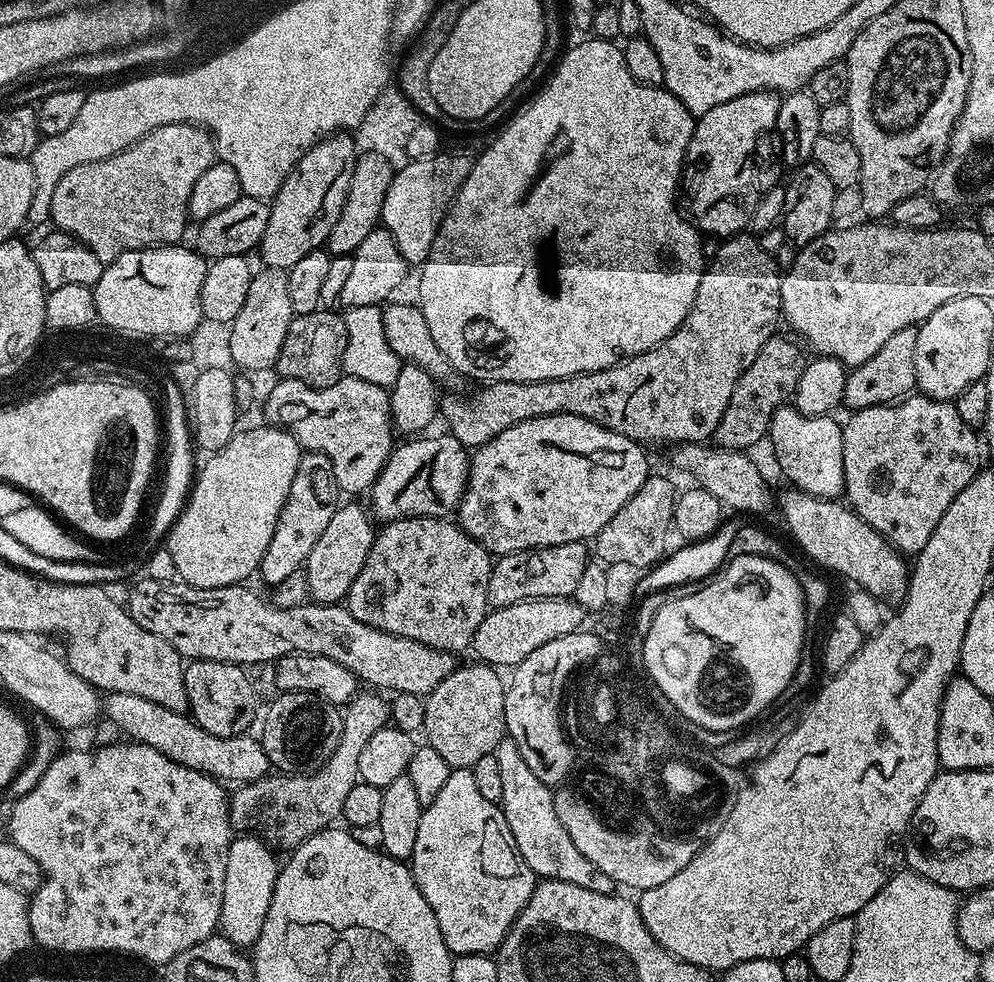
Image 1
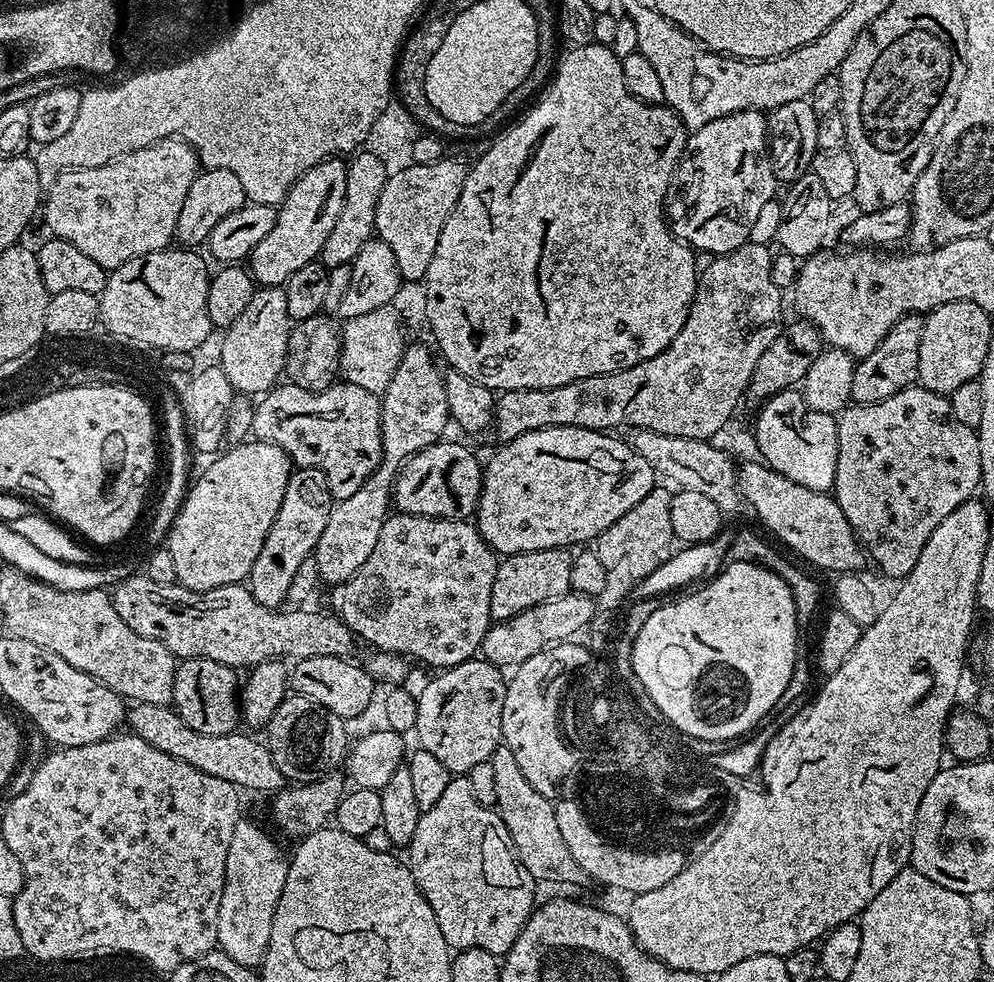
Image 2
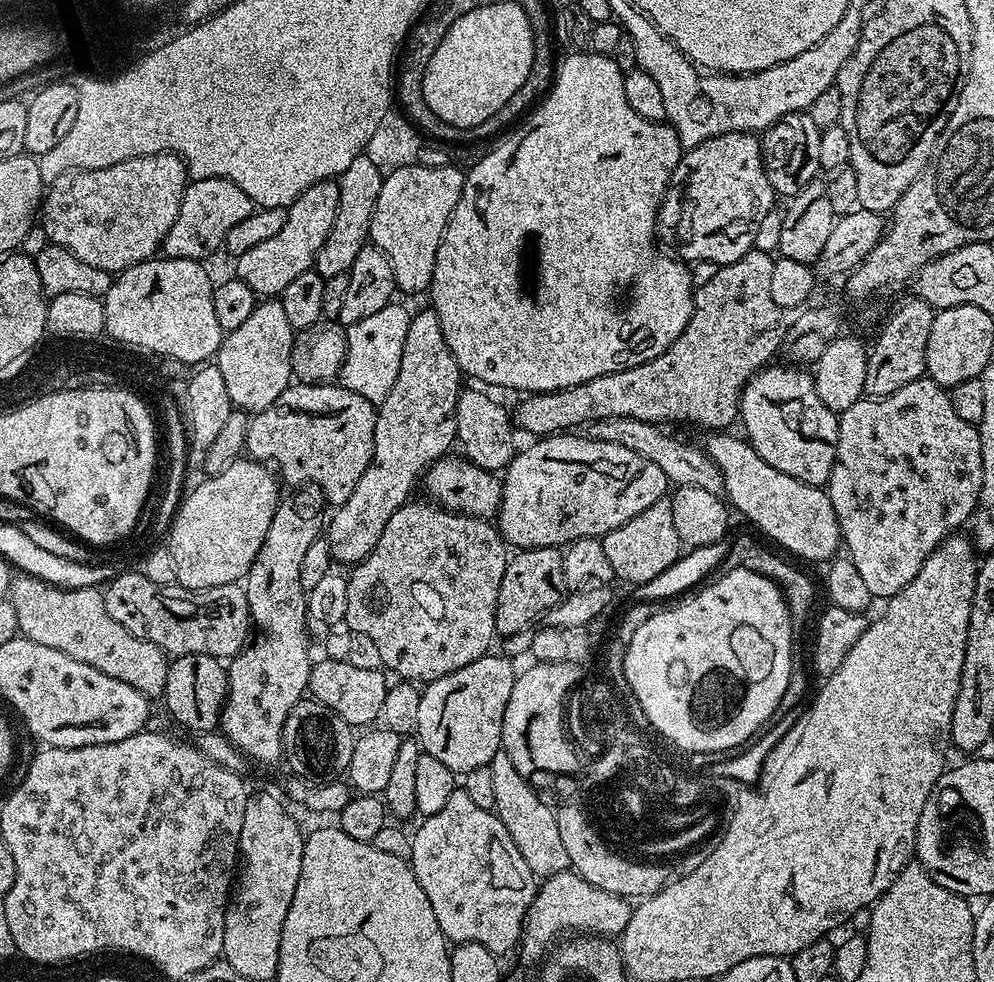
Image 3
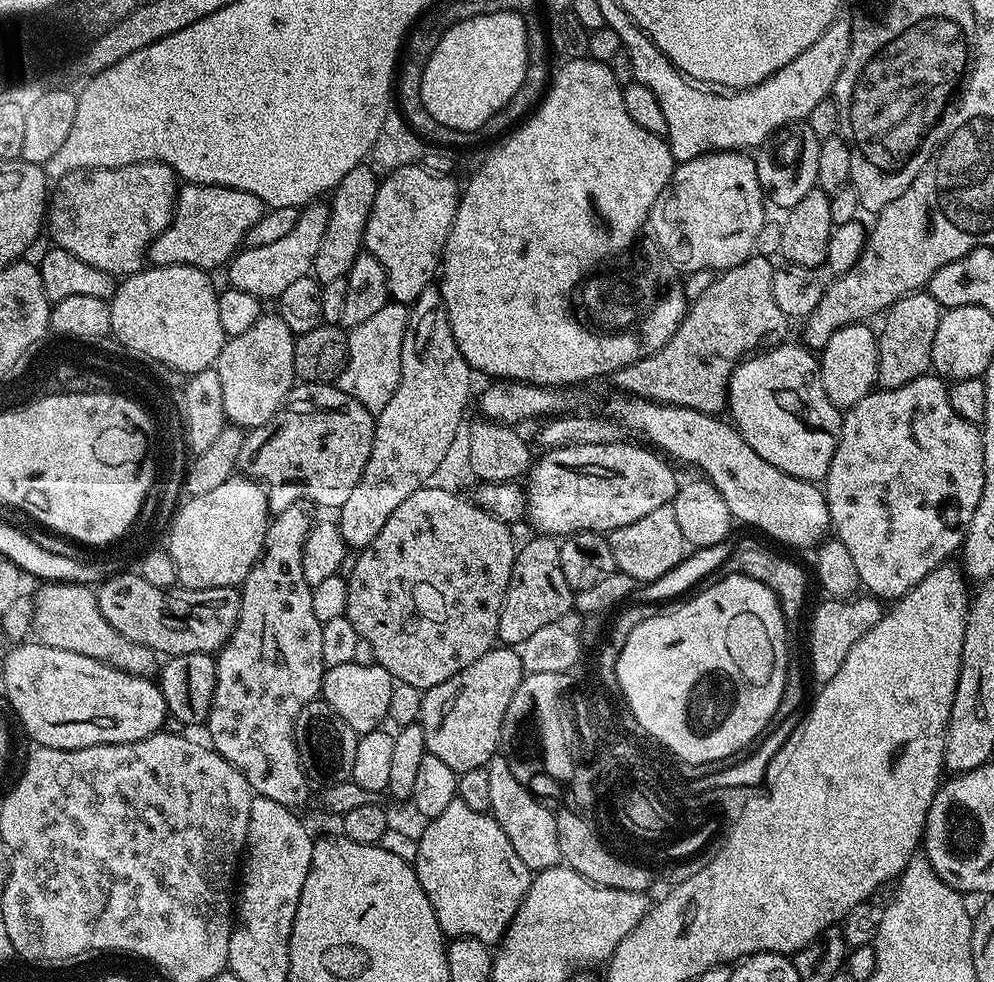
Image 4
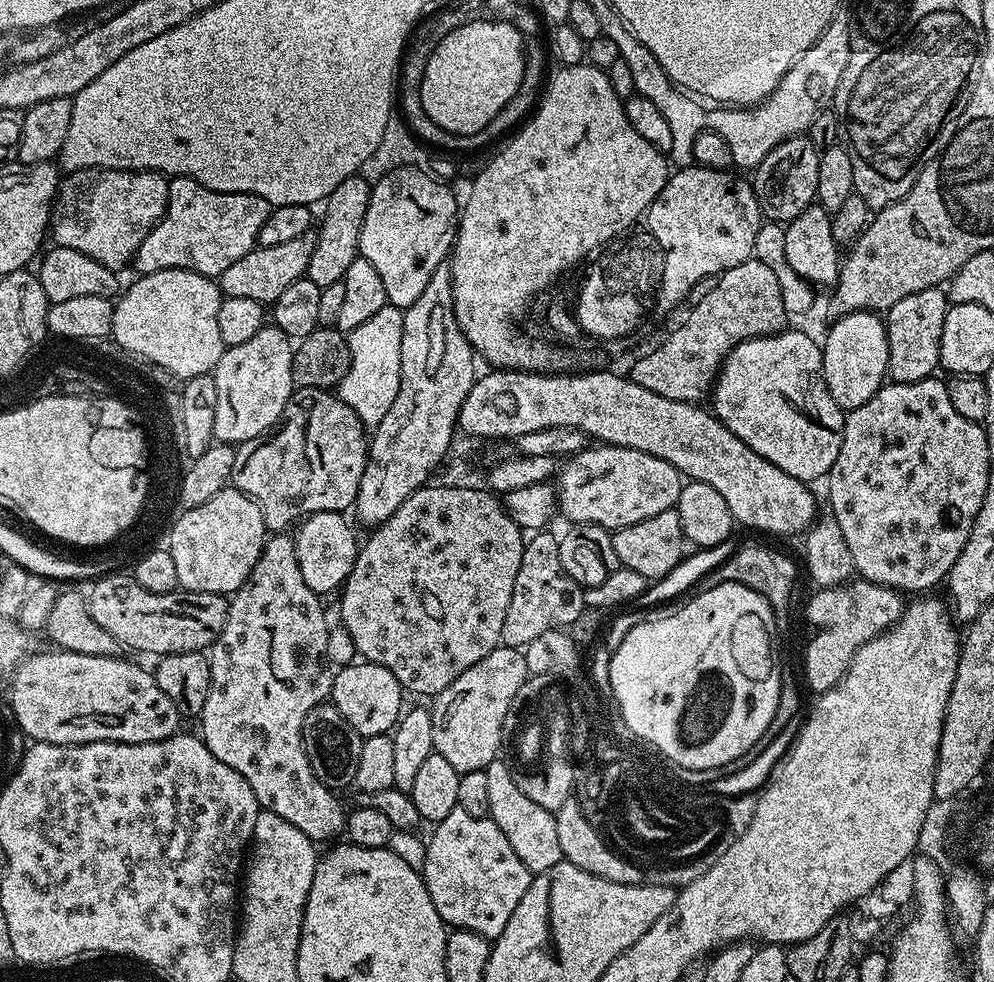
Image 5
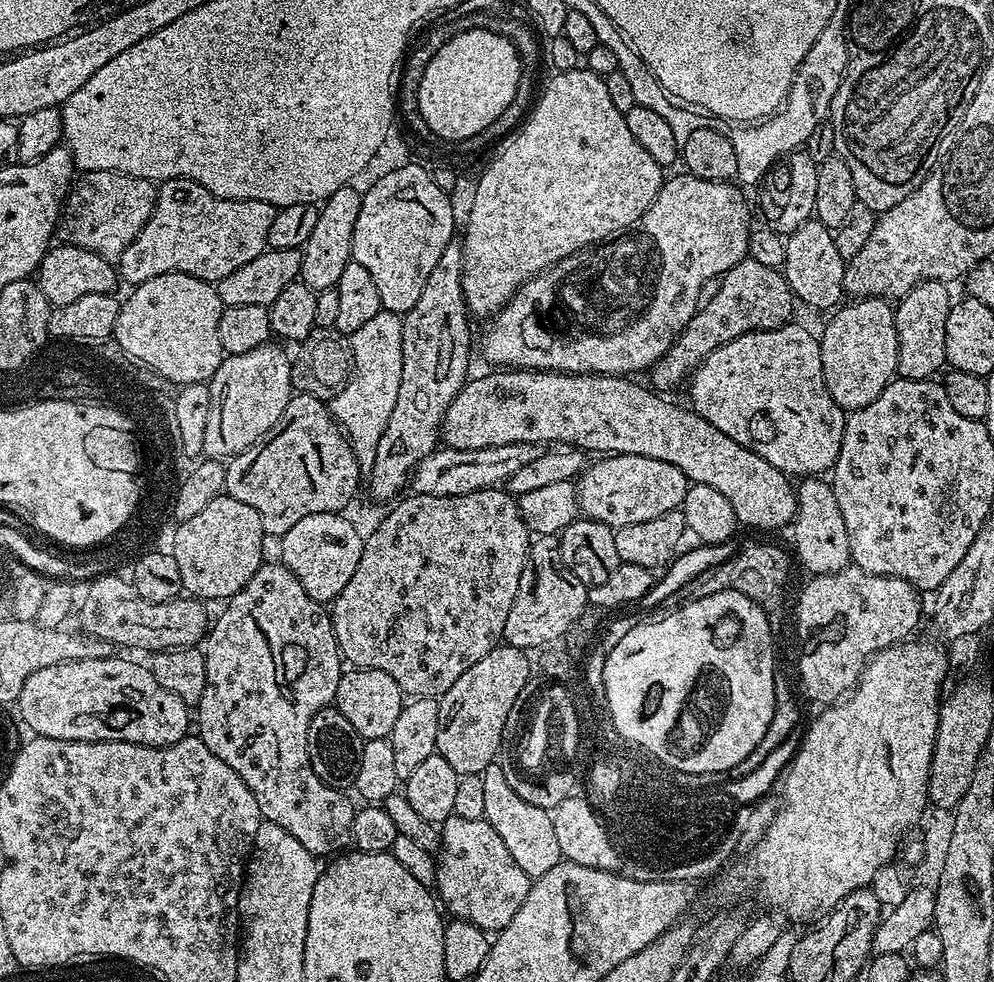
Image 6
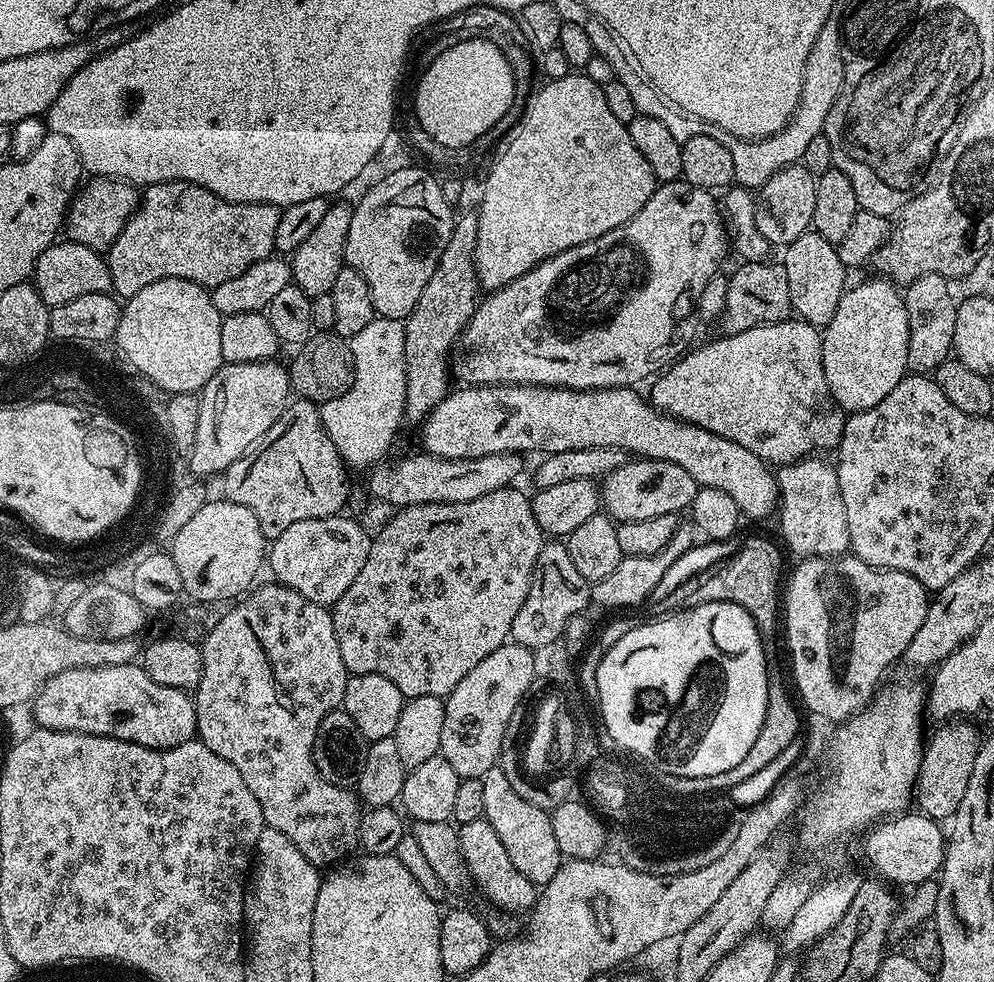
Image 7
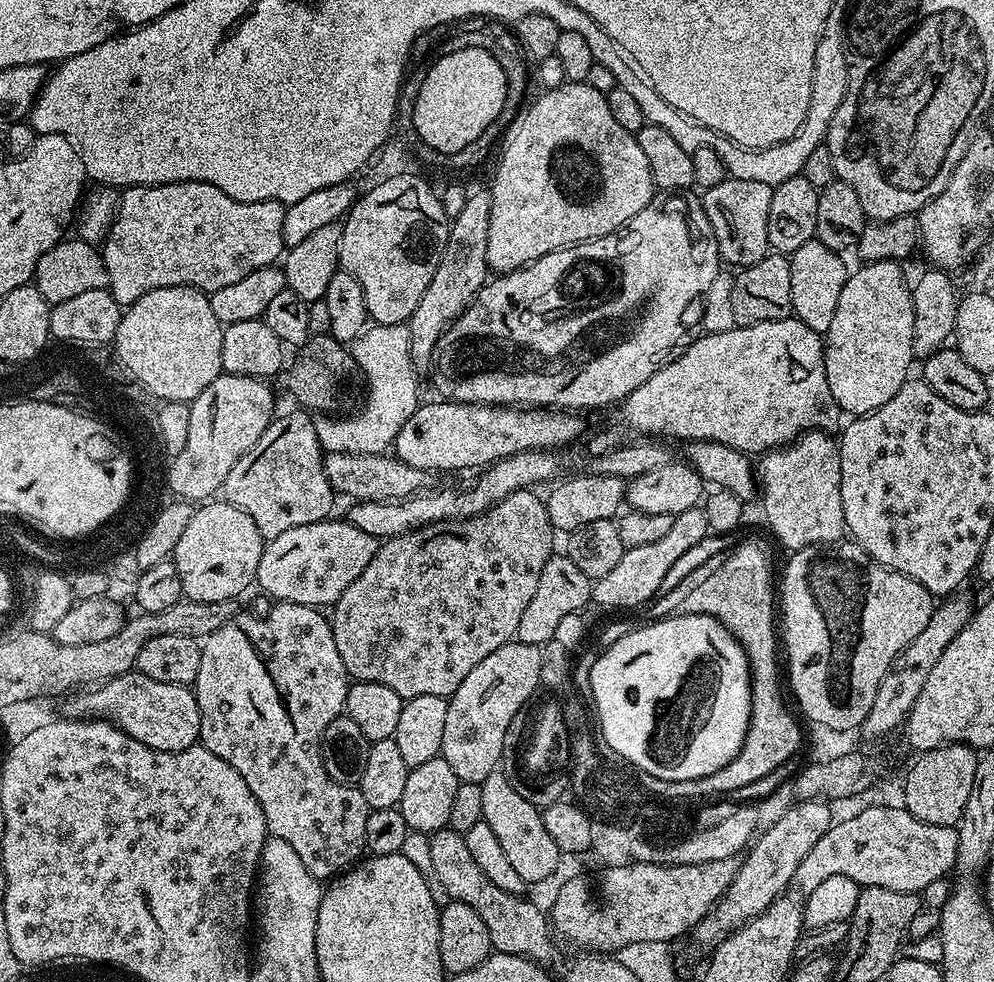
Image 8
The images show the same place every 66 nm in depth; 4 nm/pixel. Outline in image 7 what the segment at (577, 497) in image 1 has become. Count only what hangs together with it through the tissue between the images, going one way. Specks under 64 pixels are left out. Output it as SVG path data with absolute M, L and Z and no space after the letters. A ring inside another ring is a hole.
M629 459L618 470L603 477L602 504L613 520L641 520L658 518L658 514L680 514L691 509L698 485L682 466L665 460Z

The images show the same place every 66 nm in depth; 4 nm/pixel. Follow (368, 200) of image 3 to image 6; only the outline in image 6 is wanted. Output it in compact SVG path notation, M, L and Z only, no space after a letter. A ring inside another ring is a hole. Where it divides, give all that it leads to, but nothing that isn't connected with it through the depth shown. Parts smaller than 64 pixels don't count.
M351 186L334 190L328 200L319 205L318 222L314 226L314 234L304 243L300 252L299 279L310 286L316 293L335 288L338 278L342 278L342 270L353 260L352 243L354 242L354 222L358 222L358 210L362 210L363 195Z

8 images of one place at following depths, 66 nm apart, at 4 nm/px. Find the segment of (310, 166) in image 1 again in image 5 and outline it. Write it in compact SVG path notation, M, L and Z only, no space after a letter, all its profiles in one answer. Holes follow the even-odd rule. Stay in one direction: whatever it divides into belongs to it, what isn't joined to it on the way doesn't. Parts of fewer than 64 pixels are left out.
M309 230L291 242L285 242L282 246L270 246L253 248L250 254L246 254L234 266L229 266L220 275L218 283L224 296L234 298L254 298L254 302L271 306L276 303L278 294L290 286L290 282L298 282L305 279L310 266L310 254L314 254L316 245L316 232Z

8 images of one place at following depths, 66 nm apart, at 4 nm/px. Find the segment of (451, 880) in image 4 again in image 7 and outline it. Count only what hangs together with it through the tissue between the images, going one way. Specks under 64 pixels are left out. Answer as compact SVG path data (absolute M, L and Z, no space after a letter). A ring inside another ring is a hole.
M488 820L466 822L459 825L460 853L464 855L464 863L473 885L480 887L480 892L492 904L497 904L497 909L505 913L520 911L527 913L536 903L538 895L537 885L530 883L518 870L514 870L514 862L510 862L510 854L502 847L498 834L494 834L494 826Z

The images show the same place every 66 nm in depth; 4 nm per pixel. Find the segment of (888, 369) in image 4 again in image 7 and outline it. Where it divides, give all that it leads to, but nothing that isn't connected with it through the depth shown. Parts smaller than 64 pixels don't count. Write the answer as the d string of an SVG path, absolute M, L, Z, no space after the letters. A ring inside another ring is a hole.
M938 274L919 276L903 293L908 315L908 367L916 374L935 373L936 367L953 355L954 318L957 297L952 297L949 277Z

